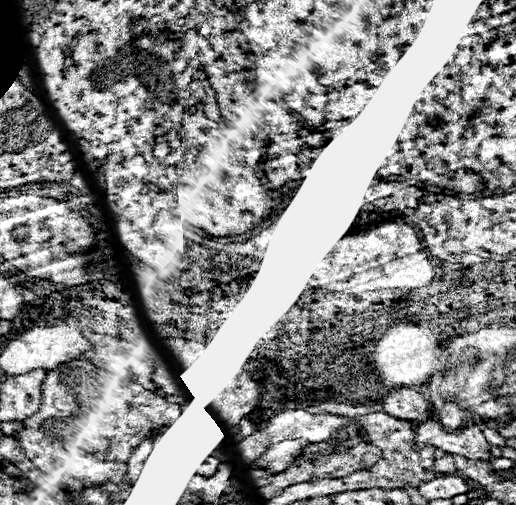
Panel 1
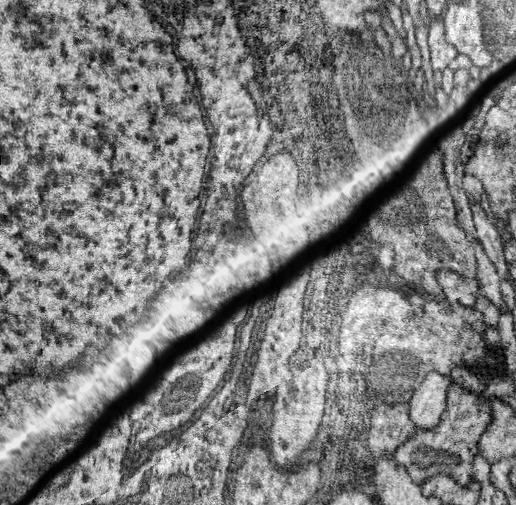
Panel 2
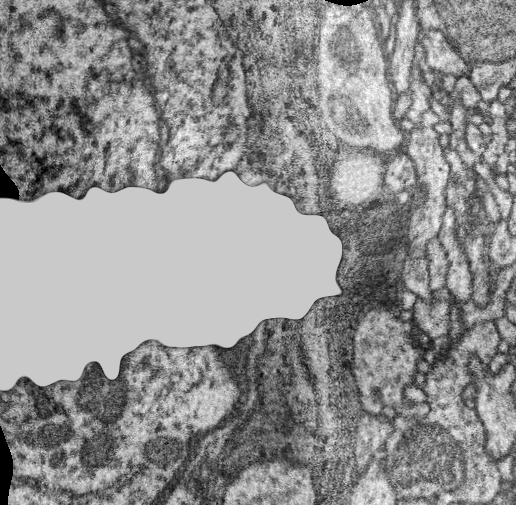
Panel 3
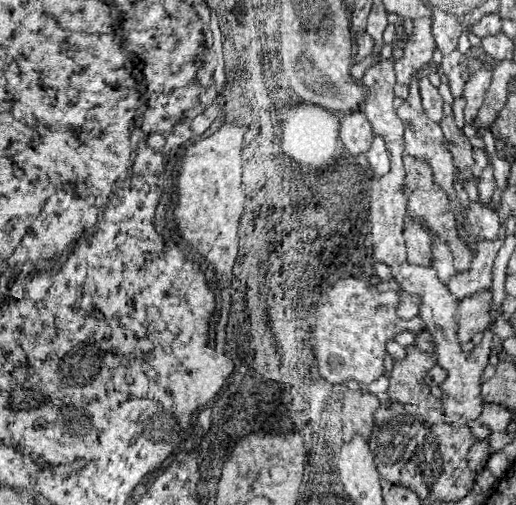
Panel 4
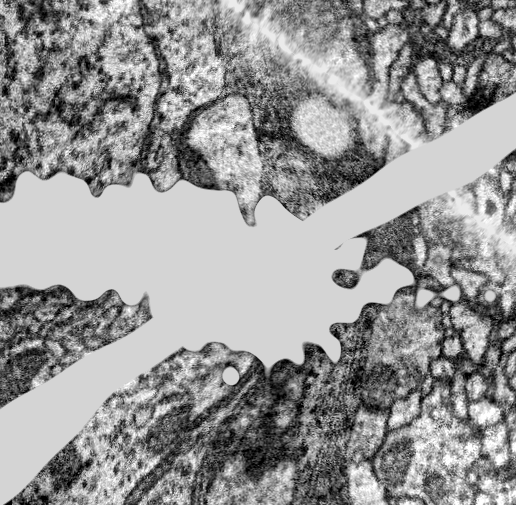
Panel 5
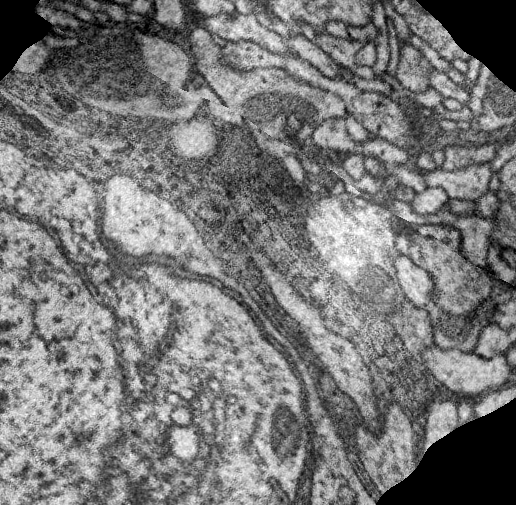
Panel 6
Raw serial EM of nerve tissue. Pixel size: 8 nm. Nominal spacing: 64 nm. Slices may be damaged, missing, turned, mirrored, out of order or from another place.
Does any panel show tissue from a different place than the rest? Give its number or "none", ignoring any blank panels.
none

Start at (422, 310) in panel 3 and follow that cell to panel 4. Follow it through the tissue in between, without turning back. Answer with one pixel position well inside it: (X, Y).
(409, 309)

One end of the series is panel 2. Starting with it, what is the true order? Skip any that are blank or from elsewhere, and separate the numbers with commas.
2, 6, 5, 1, 4, 3

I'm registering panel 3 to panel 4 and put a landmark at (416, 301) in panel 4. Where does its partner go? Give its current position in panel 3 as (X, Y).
(439, 323)

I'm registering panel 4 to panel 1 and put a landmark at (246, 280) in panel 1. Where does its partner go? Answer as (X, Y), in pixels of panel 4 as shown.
(255, 267)

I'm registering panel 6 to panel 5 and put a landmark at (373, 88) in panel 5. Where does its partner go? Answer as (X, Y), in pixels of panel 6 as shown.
(195, 55)

